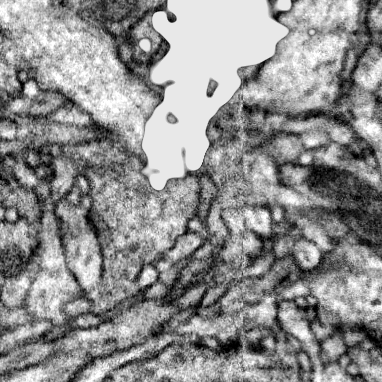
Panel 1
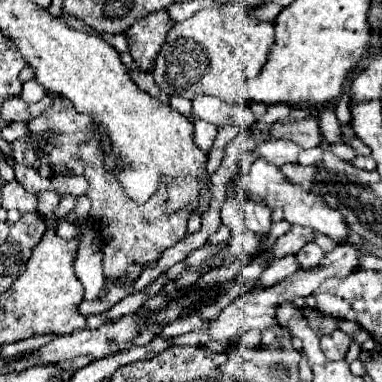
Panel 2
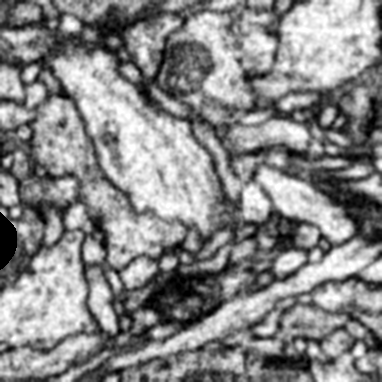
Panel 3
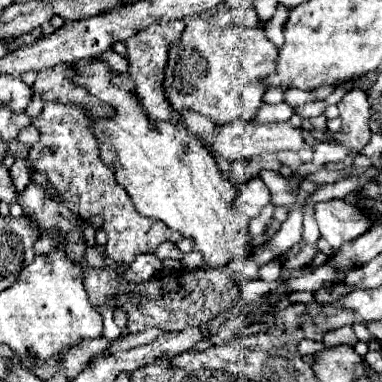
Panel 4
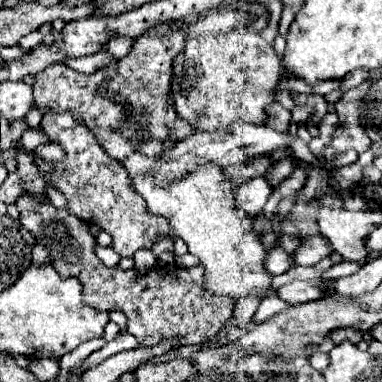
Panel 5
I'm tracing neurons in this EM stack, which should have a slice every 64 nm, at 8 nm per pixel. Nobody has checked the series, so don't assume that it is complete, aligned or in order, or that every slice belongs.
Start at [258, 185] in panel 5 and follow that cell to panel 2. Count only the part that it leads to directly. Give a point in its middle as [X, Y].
[256, 217]

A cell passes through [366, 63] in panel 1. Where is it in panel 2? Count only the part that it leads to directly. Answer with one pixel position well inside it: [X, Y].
[368, 86]

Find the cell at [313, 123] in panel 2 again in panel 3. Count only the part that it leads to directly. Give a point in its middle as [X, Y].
[241, 139]

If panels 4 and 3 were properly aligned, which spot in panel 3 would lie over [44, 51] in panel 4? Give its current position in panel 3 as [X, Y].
[44, 51]

